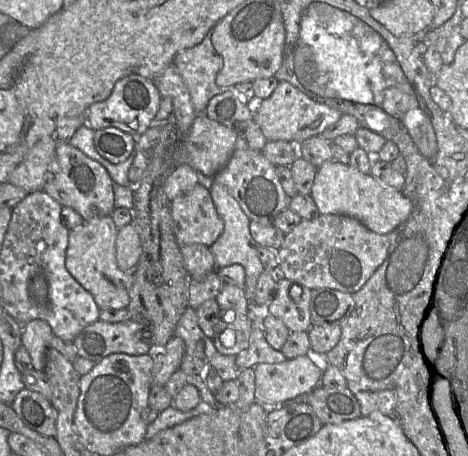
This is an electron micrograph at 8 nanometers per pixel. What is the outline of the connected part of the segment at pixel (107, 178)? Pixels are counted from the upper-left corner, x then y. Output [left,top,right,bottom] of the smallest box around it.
[45,141,115,221]

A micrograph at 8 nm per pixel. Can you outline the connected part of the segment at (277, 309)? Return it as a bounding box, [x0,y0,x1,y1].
[264,277,312,332]

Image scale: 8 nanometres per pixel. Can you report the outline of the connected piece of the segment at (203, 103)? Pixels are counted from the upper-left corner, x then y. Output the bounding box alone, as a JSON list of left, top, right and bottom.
[172,33,223,113]

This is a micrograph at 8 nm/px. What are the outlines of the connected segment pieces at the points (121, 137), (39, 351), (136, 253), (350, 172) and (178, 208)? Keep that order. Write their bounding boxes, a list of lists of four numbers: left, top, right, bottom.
[[94,127,136,163],[22,319,55,371],[116,220,141,274],[310,160,412,234],[171,184,224,247]]

